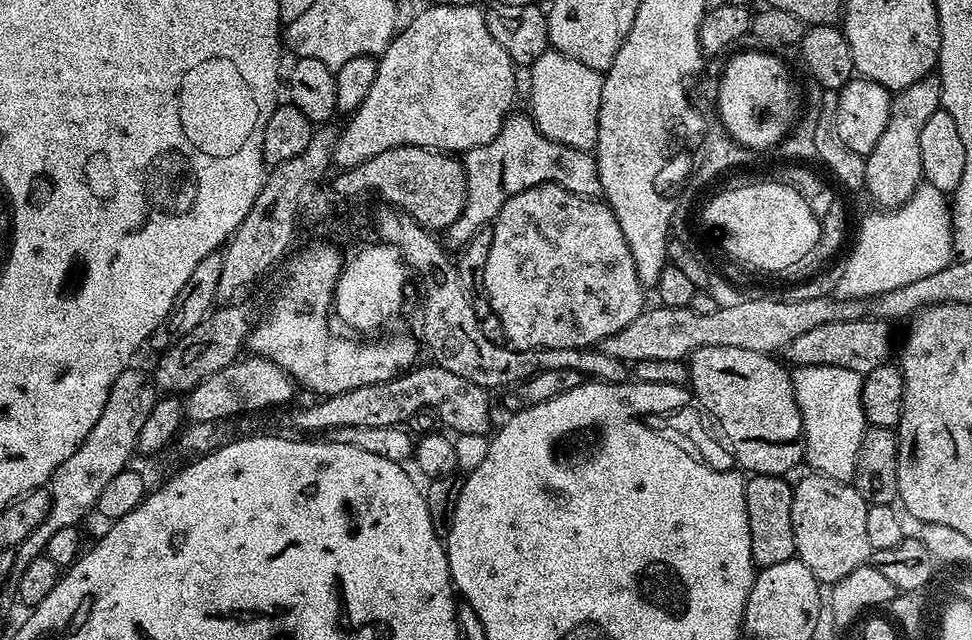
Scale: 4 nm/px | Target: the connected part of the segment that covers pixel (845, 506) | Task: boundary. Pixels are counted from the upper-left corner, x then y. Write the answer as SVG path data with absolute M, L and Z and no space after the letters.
M810 472L793 487L791 518L794 522L796 556L814 573L816 579L831 586L846 578L850 570L869 563L874 549L866 534L869 505L851 483L828 475Z

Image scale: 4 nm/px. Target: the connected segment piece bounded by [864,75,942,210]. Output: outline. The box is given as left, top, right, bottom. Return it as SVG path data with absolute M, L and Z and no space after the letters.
M935 75L924 76L914 82L914 86L906 86L893 95L886 130L882 130L882 138L878 138L864 162L864 188L880 203L877 205L881 209L901 208L922 182L922 149L918 146L918 137L922 135L930 114L941 111L941 108L940 82Z

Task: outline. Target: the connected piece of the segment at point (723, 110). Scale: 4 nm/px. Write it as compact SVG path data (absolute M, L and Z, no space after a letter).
M753 49L738 53L725 66L718 88L718 110L721 118L719 121L727 129L729 135L742 145L760 152L763 148L774 146L787 137L799 119L802 100L800 104L800 94L785 64L776 57L779 55L768 50Z

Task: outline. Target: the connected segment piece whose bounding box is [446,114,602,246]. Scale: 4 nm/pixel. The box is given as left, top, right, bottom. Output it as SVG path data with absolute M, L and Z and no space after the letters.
M531 115L504 117L502 130L486 146L478 146L463 153L462 163L466 174L466 206L462 214L446 230L449 245L462 246L478 234L478 230L489 227L497 214L506 206L514 194L530 190L539 184L557 184L579 196L599 197L602 182L598 178L598 166L591 151L572 148L570 145L552 141L539 132Z

